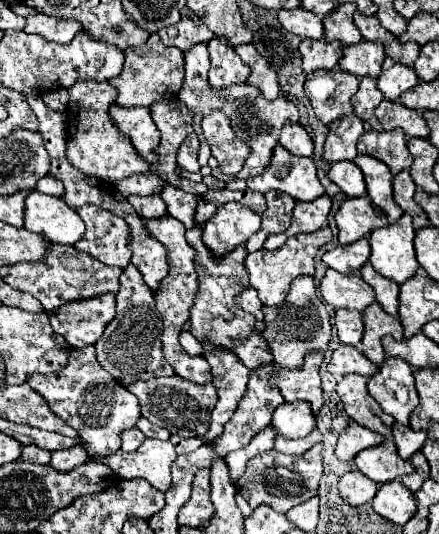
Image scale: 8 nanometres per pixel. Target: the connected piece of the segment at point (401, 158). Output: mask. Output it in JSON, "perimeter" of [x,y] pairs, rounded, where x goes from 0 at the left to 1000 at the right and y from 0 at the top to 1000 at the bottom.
{"perimeter":[[[911,242],[897,245],[834,245],[815,260],[815,283],[847,290],[884,309],[888,324],[902,328],[938,309],[938,290],[925,275],[925,257]]]}

